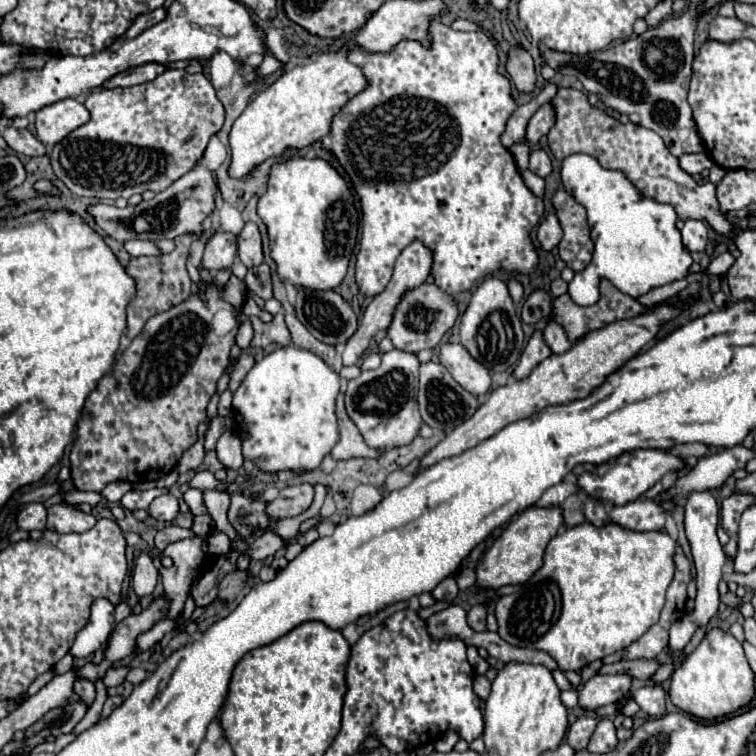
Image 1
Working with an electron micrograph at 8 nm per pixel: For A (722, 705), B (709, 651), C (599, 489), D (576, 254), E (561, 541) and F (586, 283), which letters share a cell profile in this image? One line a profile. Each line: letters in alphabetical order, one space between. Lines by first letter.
A B
C
D
E
F

